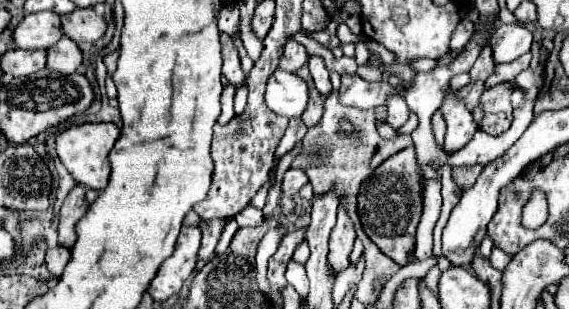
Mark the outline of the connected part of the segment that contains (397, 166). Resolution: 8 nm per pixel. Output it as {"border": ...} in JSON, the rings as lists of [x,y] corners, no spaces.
{"border":[[[404,148],[400,154],[384,160],[360,186],[358,204],[356,204],[362,228],[366,236],[388,254],[396,264],[404,266],[408,262],[408,252],[416,242],[416,226],[422,216],[422,188],[420,176],[416,170],[416,152],[414,148]]]}

